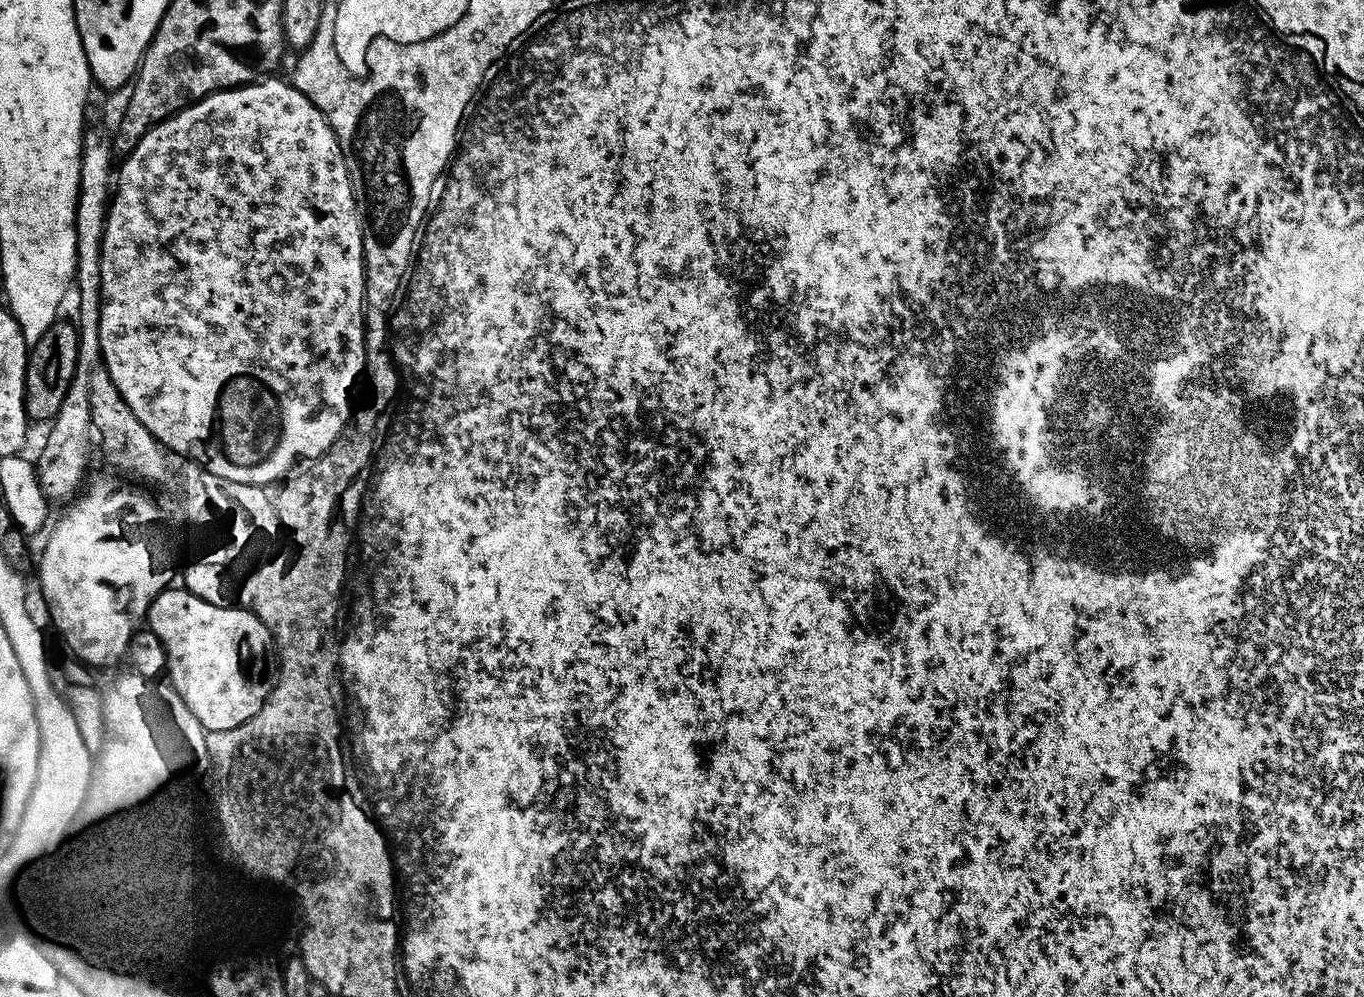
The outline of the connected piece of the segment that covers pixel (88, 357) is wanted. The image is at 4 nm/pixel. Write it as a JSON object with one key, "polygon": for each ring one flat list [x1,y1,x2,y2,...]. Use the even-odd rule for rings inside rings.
{"polygon":[[78,354,76,370,64,396,62,409,51,421,42,452,36,458,37,475,43,494,49,499,70,495,73,497,83,483,86,474,84,466,90,450,90,382,101,362,100,354]]}

